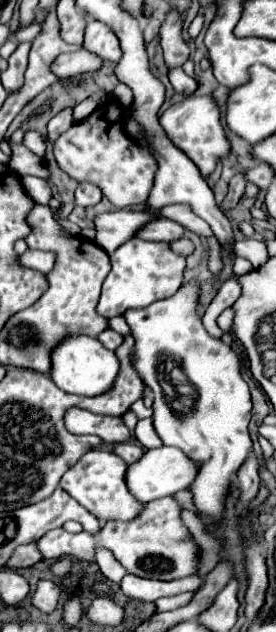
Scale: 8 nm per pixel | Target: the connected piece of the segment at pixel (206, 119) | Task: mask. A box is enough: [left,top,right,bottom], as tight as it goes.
[159,96,229,178]

